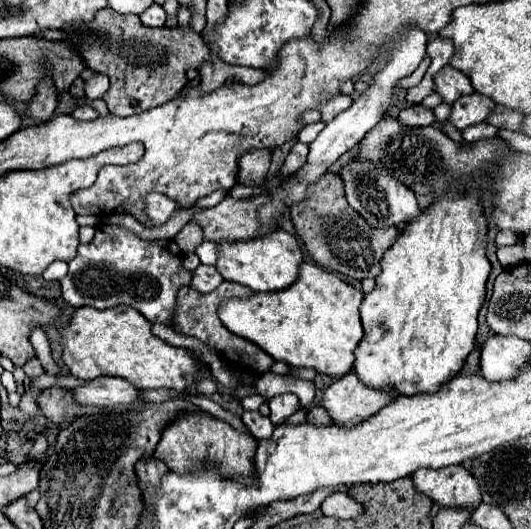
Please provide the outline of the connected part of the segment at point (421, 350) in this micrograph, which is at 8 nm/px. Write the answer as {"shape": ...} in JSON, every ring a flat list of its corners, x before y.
{"shape":[[448,194,448,196,440,196,436,204,432,204,426,212,422,212,422,216,418,220,412,220,412,224,406,226,406,230,402,232,402,236,398,238,398,244,394,244,394,248,390,248,390,252,386,252,384,260,382,260,382,272,376,278,376,288,364,296,362,306,360,306,360,314,362,314,362,326,364,326,364,338,356,348,356,362,354,362,354,374,358,376,358,380,362,380,362,384,366,384,368,388,384,388,384,390,394,390,398,396,414,396,420,392,438,392,440,386,444,386,448,380,452,380,464,366,466,356,472,352,474,344,476,344,476,330,478,330,478,310,484,304,484,296,486,296,486,280,490,274,490,262,486,258,486,218,484,212,478,204,478,196,476,194]]}

